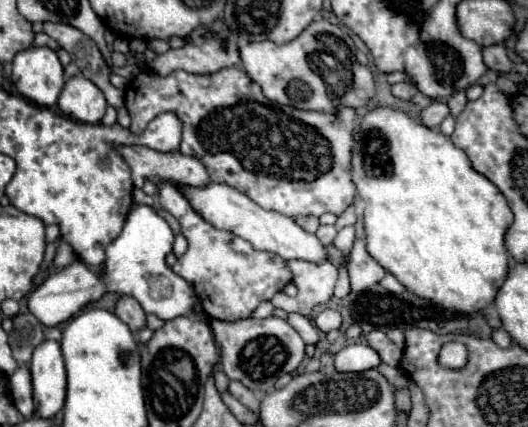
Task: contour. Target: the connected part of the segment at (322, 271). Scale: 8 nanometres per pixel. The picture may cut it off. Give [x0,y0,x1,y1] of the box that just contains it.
[271,261,339,317]

